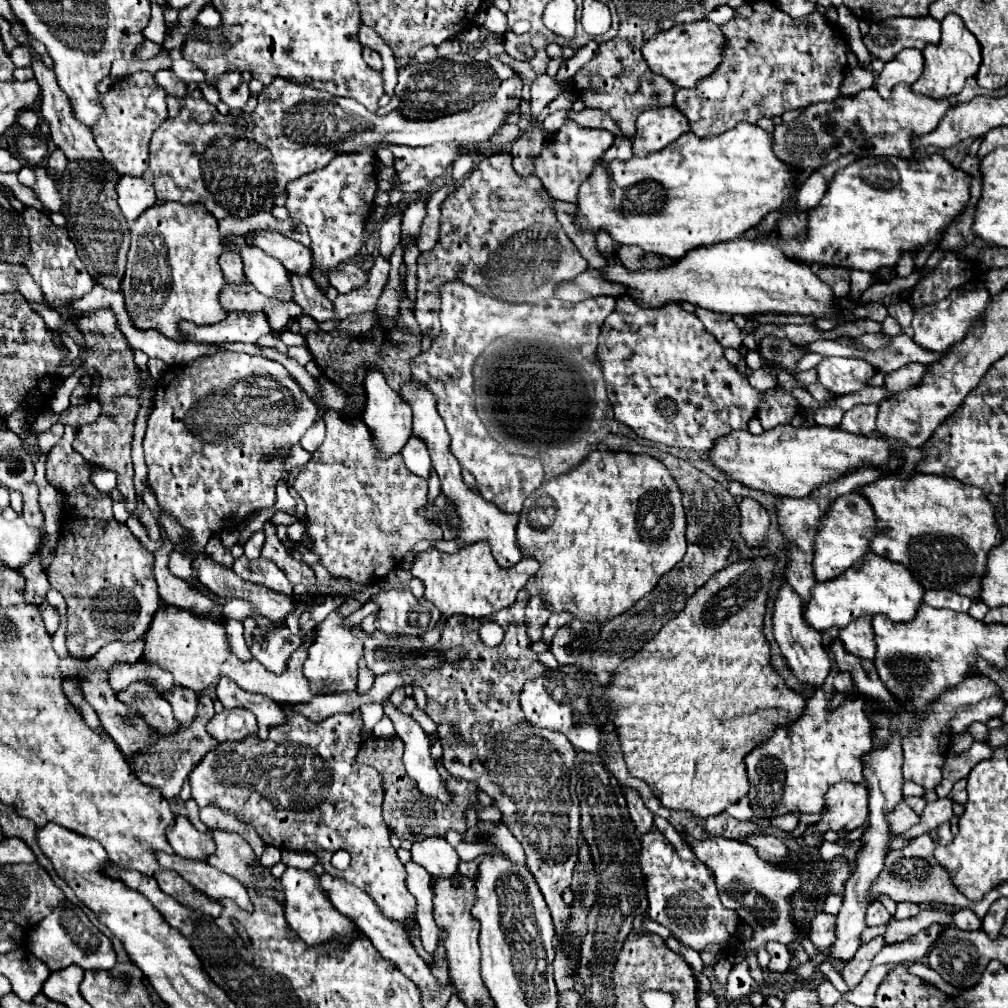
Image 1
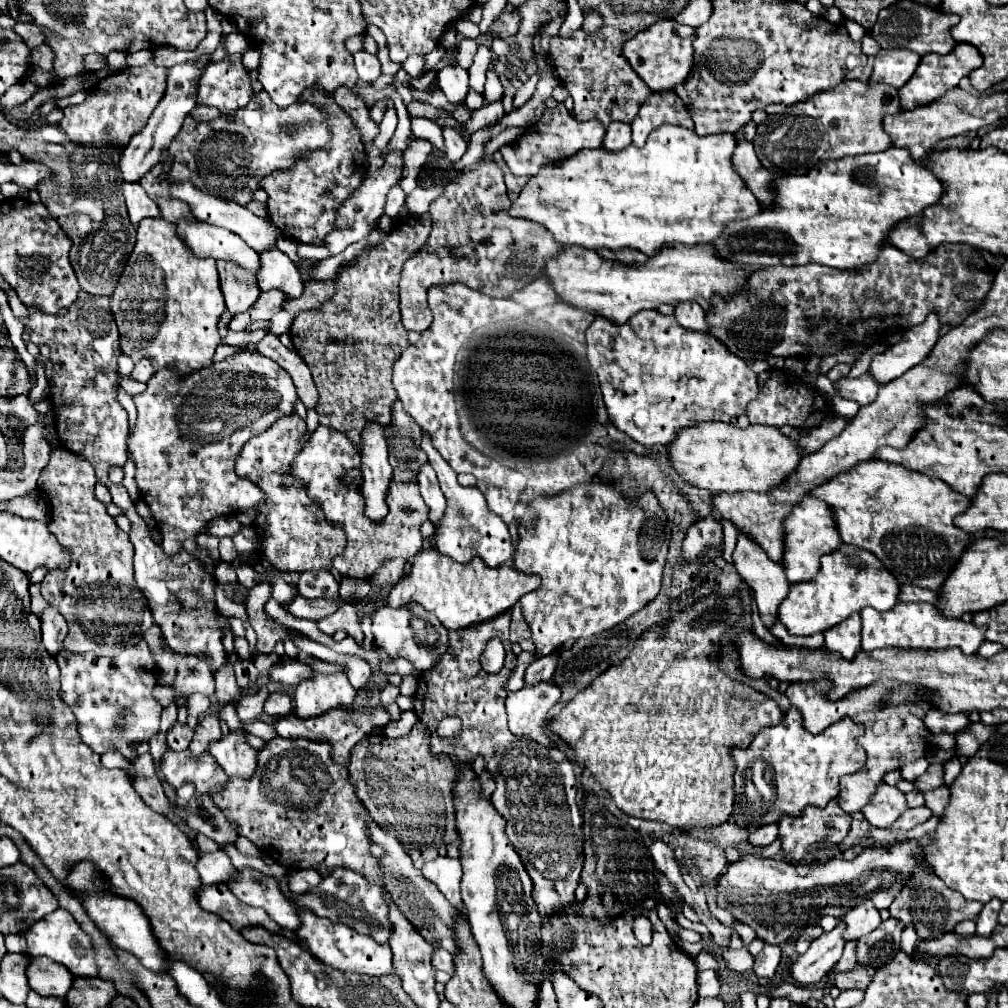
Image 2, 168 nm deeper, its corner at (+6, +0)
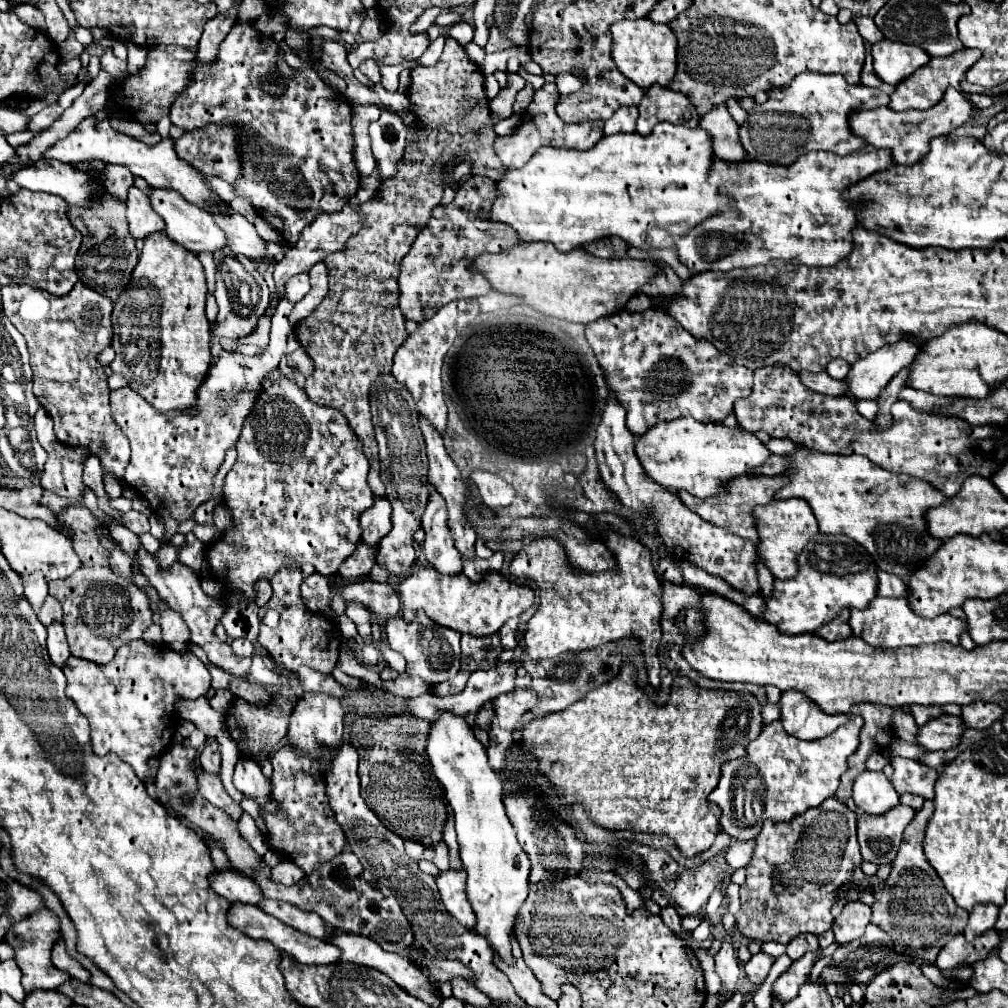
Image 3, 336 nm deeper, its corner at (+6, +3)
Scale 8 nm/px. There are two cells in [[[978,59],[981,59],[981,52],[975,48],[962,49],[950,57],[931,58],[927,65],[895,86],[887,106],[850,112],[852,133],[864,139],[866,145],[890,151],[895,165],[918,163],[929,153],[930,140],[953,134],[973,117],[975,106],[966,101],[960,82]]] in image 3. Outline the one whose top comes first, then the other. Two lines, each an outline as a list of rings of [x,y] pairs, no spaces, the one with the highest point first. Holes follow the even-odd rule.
[[[965,48],[950,57],[931,58],[927,65],[923,65],[917,72],[912,73],[895,86],[895,91],[889,96],[887,106],[892,111],[901,112],[906,110],[928,110],[942,100],[947,89],[953,87],[961,90],[960,82],[965,79],[966,72],[981,59],[981,52],[975,48]]]
[[[950,87],[942,96],[942,100],[928,110],[896,112],[888,106],[853,110],[849,113],[849,126],[854,135],[864,139],[866,145],[890,151],[893,164],[914,165],[929,153],[930,140],[953,134],[956,128],[966,124],[966,121],[973,117],[975,106],[968,103],[963,94],[961,90]]]

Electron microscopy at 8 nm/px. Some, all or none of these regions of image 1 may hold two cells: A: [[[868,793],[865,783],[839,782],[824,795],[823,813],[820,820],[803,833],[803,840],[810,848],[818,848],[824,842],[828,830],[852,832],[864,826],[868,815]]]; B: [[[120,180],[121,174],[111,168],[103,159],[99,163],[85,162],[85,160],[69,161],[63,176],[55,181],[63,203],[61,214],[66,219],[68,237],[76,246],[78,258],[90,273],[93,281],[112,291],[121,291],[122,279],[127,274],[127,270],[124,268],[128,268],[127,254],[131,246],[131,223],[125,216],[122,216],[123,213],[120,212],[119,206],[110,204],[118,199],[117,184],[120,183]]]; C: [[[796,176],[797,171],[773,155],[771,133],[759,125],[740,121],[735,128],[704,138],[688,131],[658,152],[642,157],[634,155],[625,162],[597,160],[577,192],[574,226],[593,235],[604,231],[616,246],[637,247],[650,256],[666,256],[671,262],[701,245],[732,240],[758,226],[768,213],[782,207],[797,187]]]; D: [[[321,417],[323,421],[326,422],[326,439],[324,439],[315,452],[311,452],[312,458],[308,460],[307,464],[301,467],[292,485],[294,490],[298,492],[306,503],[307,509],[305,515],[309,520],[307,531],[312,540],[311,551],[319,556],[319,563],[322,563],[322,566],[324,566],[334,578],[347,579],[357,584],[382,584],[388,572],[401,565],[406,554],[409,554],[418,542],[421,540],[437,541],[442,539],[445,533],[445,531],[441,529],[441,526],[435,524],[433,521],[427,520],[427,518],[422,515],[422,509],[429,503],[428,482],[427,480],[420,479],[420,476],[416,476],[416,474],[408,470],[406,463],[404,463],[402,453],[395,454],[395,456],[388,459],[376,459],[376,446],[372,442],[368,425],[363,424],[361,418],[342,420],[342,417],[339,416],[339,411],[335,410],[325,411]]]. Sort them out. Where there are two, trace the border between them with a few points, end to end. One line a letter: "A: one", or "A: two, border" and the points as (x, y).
A: one
B: one
C: one
D: one

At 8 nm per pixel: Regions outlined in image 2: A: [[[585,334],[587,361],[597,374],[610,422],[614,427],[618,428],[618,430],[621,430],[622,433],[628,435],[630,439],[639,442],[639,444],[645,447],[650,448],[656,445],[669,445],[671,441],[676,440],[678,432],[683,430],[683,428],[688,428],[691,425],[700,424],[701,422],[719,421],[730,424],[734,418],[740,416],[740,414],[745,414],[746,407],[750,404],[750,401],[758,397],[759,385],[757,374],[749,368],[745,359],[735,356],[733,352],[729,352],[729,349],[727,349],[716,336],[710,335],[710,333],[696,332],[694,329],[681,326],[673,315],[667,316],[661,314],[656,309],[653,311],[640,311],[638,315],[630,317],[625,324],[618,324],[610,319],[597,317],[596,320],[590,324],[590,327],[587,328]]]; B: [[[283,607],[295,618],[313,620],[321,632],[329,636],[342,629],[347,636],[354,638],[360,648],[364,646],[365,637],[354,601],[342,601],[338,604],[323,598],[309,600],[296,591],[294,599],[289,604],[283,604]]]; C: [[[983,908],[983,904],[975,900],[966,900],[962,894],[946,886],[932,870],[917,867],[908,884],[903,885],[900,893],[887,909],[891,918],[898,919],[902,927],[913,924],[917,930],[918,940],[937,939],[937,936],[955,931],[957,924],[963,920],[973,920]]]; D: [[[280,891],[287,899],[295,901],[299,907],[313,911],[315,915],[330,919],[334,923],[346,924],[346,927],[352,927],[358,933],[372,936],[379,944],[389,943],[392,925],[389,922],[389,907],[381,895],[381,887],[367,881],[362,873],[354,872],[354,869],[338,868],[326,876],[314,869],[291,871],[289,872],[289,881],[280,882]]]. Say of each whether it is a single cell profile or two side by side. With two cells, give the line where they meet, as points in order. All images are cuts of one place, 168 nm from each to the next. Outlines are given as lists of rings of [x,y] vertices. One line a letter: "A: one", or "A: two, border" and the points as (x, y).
A: one
B: two, border (339, 604), (332, 613), (323, 617), (318, 623)
C: one
D: two, border (325, 876), (309, 891), (299, 894), (295, 894), (288, 889), (288, 882)

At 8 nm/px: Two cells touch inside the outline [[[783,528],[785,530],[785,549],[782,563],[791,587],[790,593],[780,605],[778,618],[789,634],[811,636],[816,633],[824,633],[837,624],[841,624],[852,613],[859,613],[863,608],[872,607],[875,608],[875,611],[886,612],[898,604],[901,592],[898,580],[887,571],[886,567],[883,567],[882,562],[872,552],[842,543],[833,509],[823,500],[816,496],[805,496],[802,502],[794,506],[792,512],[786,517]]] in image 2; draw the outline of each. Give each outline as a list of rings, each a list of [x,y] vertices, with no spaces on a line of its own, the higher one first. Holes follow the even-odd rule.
[[[805,496],[802,502],[794,506],[792,512],[786,517],[783,528],[785,549],[782,563],[787,580],[791,584],[813,580],[819,574],[822,556],[835,552],[835,549],[842,546],[842,538],[839,536],[833,509],[816,496]]]
[[[842,543],[835,552],[822,556],[819,574],[813,580],[791,584],[790,593],[780,605],[778,618],[789,634],[811,636],[826,632],[866,607],[878,612],[890,611],[898,604],[900,592],[898,580],[883,567],[875,554]]]

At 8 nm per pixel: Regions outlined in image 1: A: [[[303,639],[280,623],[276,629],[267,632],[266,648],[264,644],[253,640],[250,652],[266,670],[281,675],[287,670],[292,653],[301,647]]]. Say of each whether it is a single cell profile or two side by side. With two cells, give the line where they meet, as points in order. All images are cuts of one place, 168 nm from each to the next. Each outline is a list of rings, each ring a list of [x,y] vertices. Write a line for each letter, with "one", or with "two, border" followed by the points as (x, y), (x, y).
A: one

